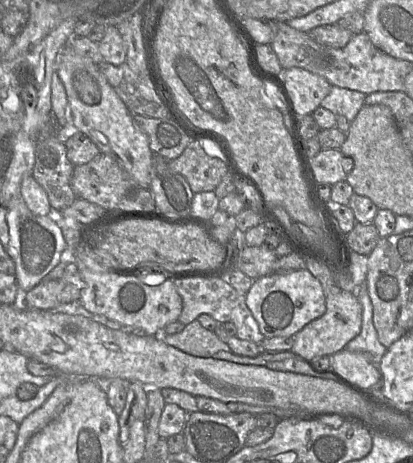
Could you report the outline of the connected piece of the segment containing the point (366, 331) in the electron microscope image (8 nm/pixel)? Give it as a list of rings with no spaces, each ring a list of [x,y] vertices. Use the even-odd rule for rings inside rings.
[[[366,282],[357,287],[355,296],[362,306],[361,331],[347,343],[344,349],[368,354],[380,371],[380,361],[387,348],[380,343],[374,327],[373,307],[368,294]]]

